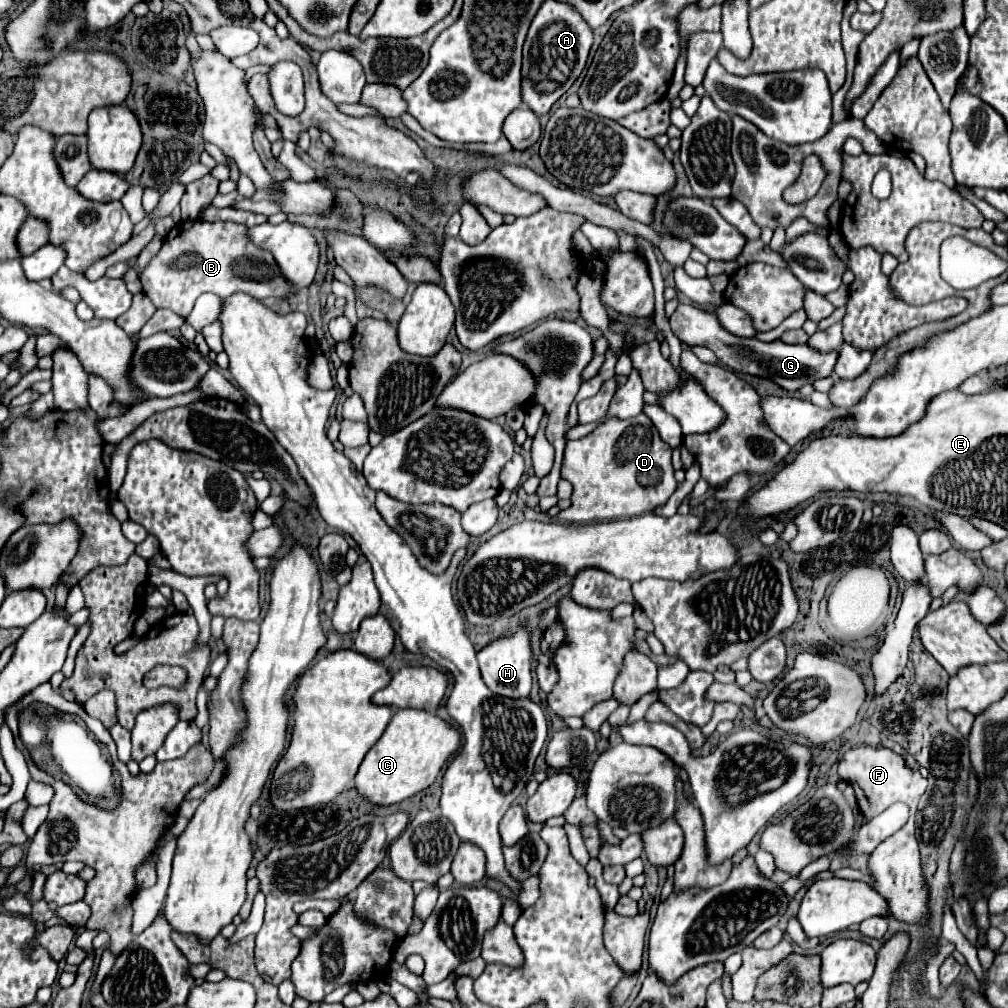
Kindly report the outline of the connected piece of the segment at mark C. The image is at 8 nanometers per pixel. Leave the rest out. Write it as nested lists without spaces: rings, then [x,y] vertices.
[[[398,709],[382,737],[364,757],[354,779],[354,787],[376,805],[400,803],[430,787],[460,745],[460,731],[438,715],[420,713],[420,709]]]

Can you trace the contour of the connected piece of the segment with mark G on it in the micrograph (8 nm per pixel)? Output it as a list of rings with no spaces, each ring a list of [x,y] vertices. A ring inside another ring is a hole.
[[[680,303],[678,309],[672,313],[670,329],[680,341],[686,341],[688,345],[704,345],[710,351],[714,351],[718,361],[728,365],[730,369],[734,369],[738,373],[760,375],[760,377],[772,379],[782,389],[792,391],[792,393],[798,391],[800,387],[804,387],[806,383],[814,383],[816,379],[830,377],[834,373],[834,365],[838,361],[838,351],[820,353],[808,345],[786,345],[782,341],[762,343],[756,339],[742,339],[742,337],[730,335],[728,331],[724,331],[720,327],[714,313],[706,313],[694,305],[684,305],[684,303]]]

